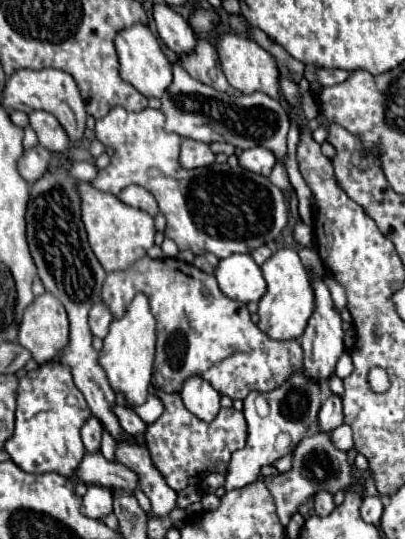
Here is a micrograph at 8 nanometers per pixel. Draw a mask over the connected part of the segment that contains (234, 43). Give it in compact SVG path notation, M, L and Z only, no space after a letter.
M225 34L215 44L217 44L223 72L233 88L237 88L241 94L263 92L271 98L281 100L281 104L285 104L279 90L279 64L273 58L273 54L269 54L265 48L261 48L257 42L249 40L247 36L237 36L237 34Z

